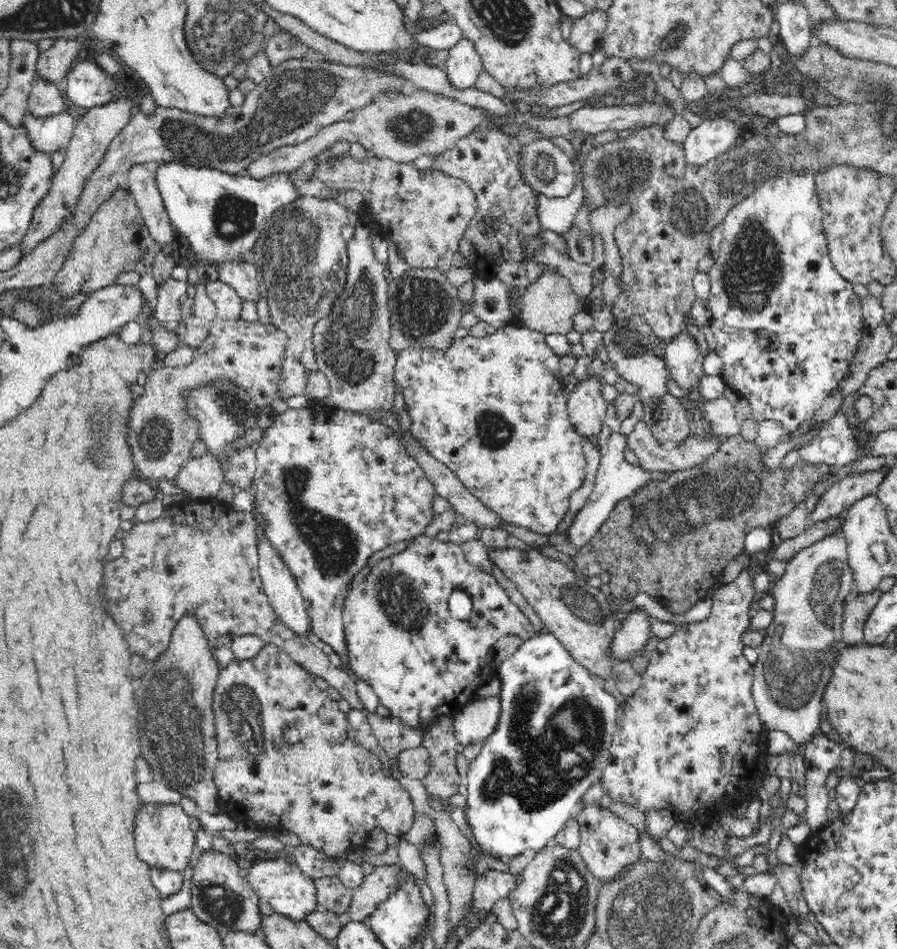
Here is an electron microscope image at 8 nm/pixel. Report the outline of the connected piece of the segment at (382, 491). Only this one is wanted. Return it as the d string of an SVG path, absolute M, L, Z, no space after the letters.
M288 408L282 414L275 414L274 415L274 422L272 422L272 426L268 426L266 430L264 430L264 438L260 442L256 443L255 446L256 451L256 459L257 459L257 468L255 471L255 475L253 476L254 488L255 488L255 503L254 503L254 517L257 527L257 534L259 535L259 540L266 540L267 544L271 545L271 548L275 550L276 556L279 557L279 560L283 561L283 564L290 569L291 576L295 578L296 584L300 589L300 593L304 598L304 601L307 603L307 611L310 617L310 626L312 627L312 632L329 644L332 649L341 656L343 662L346 663L346 671L351 674L349 670L349 663L347 662L347 648L346 648L346 637L343 631L343 607L342 604L344 603L344 598L347 598L348 594L350 593L350 583L352 582L352 578L356 576L357 572L360 572L363 567L367 566L368 558L372 556L372 554L376 554L376 552L380 552L380 550L384 550L386 546L390 546L390 544L394 544L394 542L400 542L402 540L412 540L416 538L418 535L423 534L423 530L432 522L434 518L434 513L432 512L432 503L434 500L434 496L436 495L436 491L434 485L428 480L428 477L422 471L420 465L416 460L411 459L410 455L406 453L406 449L401 442L399 442L399 438L395 436L392 432L391 428L388 426L384 426L383 424L376 423L373 421L368 415L360 414L357 412L352 412L348 410L324 410L324 408L301 408L301 409L294 409Z

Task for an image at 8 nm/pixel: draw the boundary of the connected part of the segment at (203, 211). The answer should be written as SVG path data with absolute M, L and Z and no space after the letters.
M164 162L156 169L156 183L172 226L188 240L196 256L212 267L234 260L244 261L246 254L254 248L268 218L276 210L286 206L286 203L294 202L300 197L297 186L291 181L288 172L274 174L265 179L255 179L245 173L230 174L218 169Z

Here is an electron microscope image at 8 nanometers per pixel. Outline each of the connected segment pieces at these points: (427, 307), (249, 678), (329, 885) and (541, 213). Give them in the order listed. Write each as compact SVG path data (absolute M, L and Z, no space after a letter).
M410 268L402 276L391 278L388 289L388 308L392 334L390 347L398 354L412 348L448 349L462 318L463 304L458 299L458 286L446 279L438 269Z
M265 644L254 658L238 660L228 663L221 669L215 682L213 692L213 711L215 714L215 731L218 741L218 762L214 767L214 784L217 786L219 810L221 813L230 814L236 820L255 820L266 826L283 826L284 829L296 835L302 845L312 846L321 850L330 861L342 862L346 859L346 852L350 846L362 844L374 829L382 829L388 834L401 836L412 828L416 810L412 803L410 793L405 786L392 777L385 776L380 770L379 759L372 752L365 752L352 740L347 714L340 710L338 701L328 697L327 691L321 690L314 681L315 676L307 671L301 664L294 662L289 654L281 647Z
M337 875L314 879L313 882L318 903L343 917L353 897L352 889L344 885Z
M581 181L576 182L573 191L564 198L548 198L542 194L536 196L536 213L540 228L566 234L574 227L574 215L583 202Z

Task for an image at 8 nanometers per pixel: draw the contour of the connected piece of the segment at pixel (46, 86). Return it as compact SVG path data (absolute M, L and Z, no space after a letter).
M35 77L27 102L27 112L40 118L64 112L65 105L61 94L53 82Z

